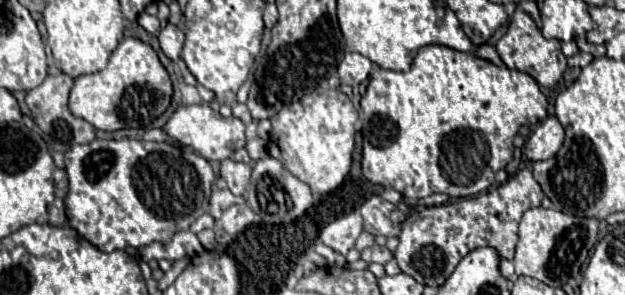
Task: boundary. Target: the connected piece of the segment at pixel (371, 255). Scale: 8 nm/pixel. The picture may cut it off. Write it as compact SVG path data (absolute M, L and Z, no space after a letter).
M370 246L370 248L366 248L366 250L362 250L362 254L360 254L360 258L362 260L366 260L366 262L378 262L378 264L386 264L390 258L392 258L392 254L388 252L388 248L380 248L380 246Z

